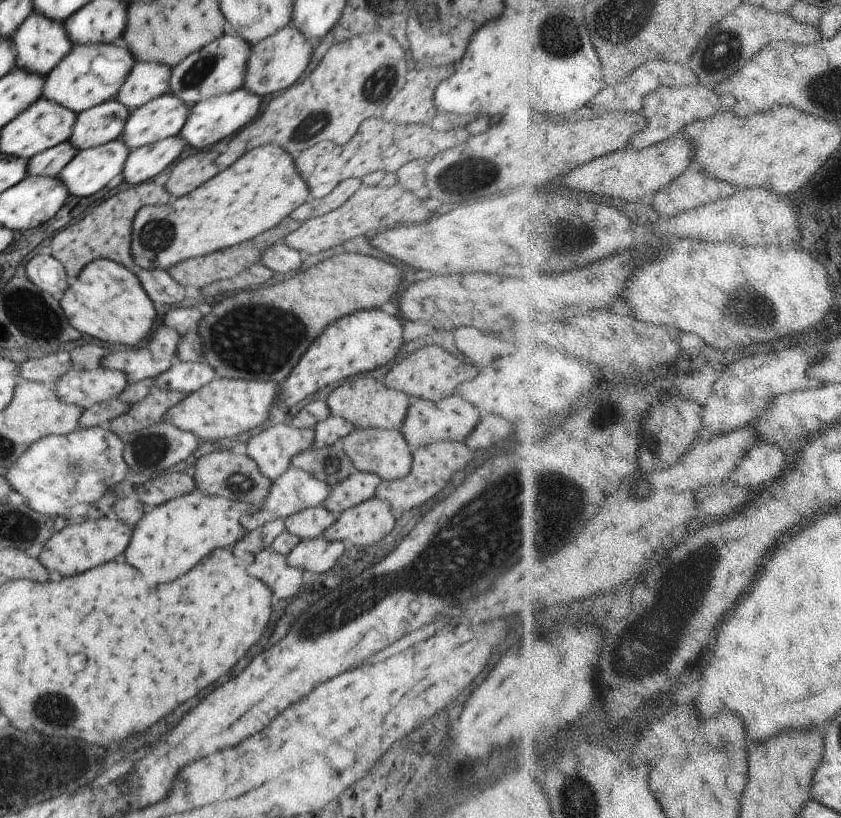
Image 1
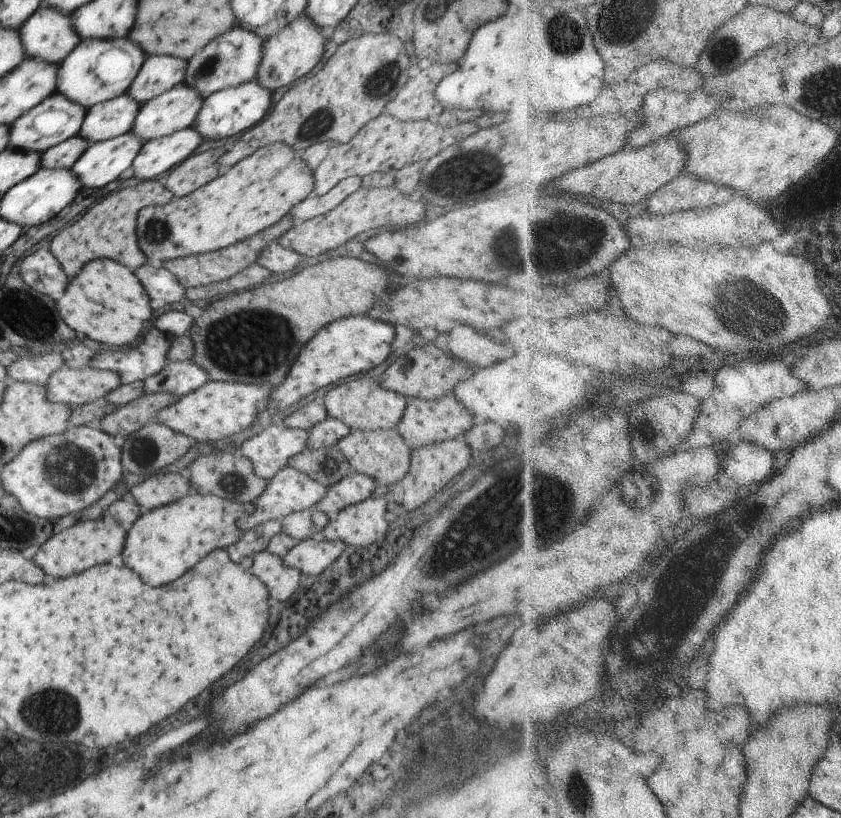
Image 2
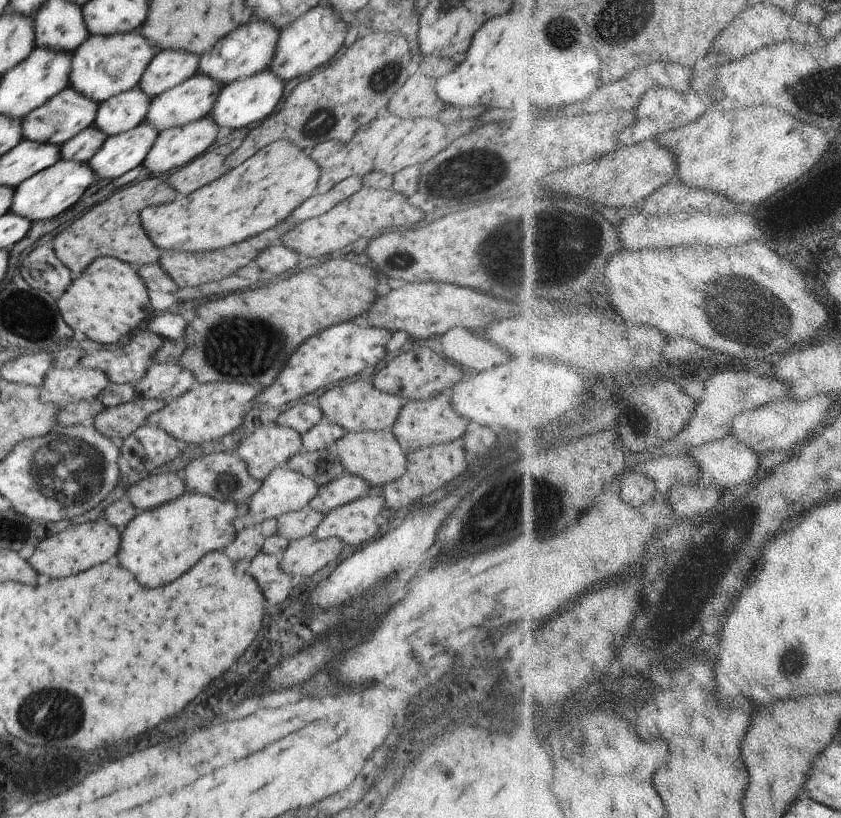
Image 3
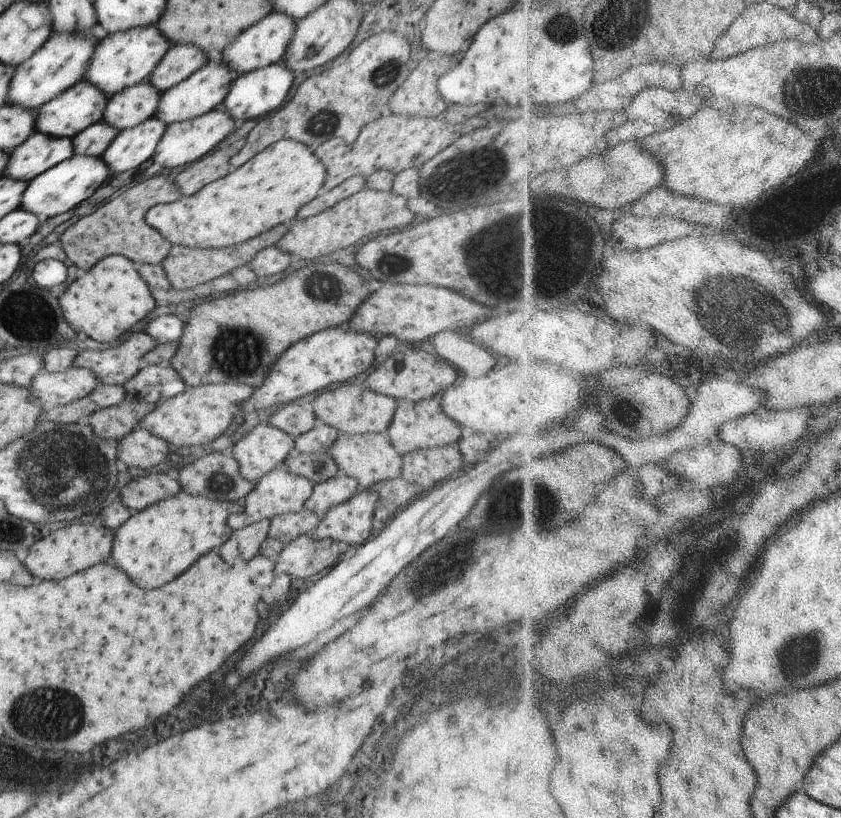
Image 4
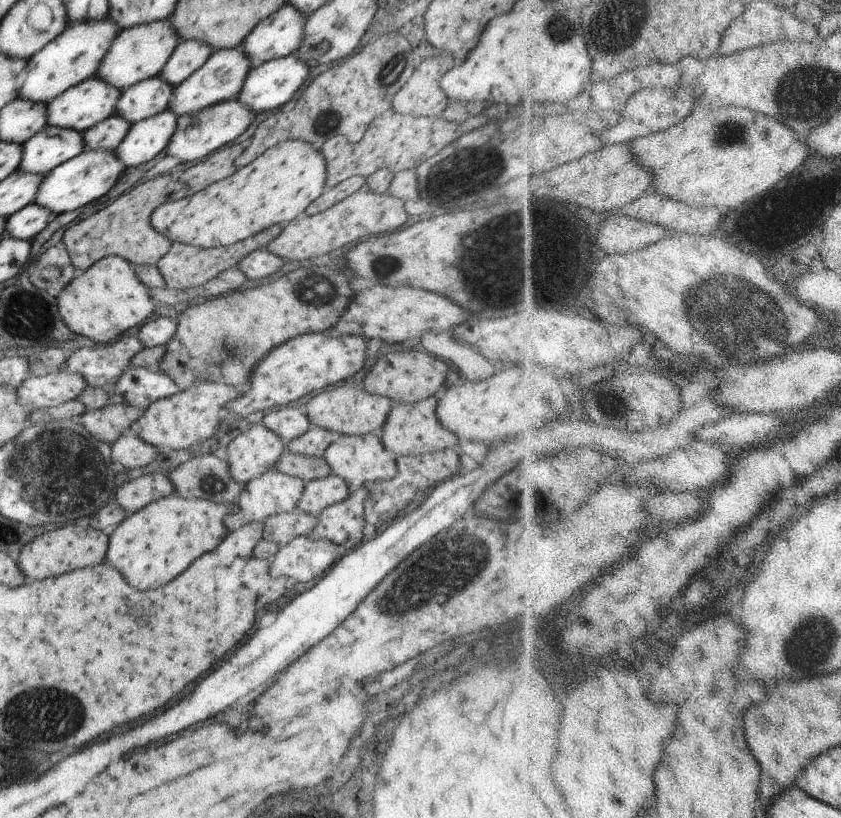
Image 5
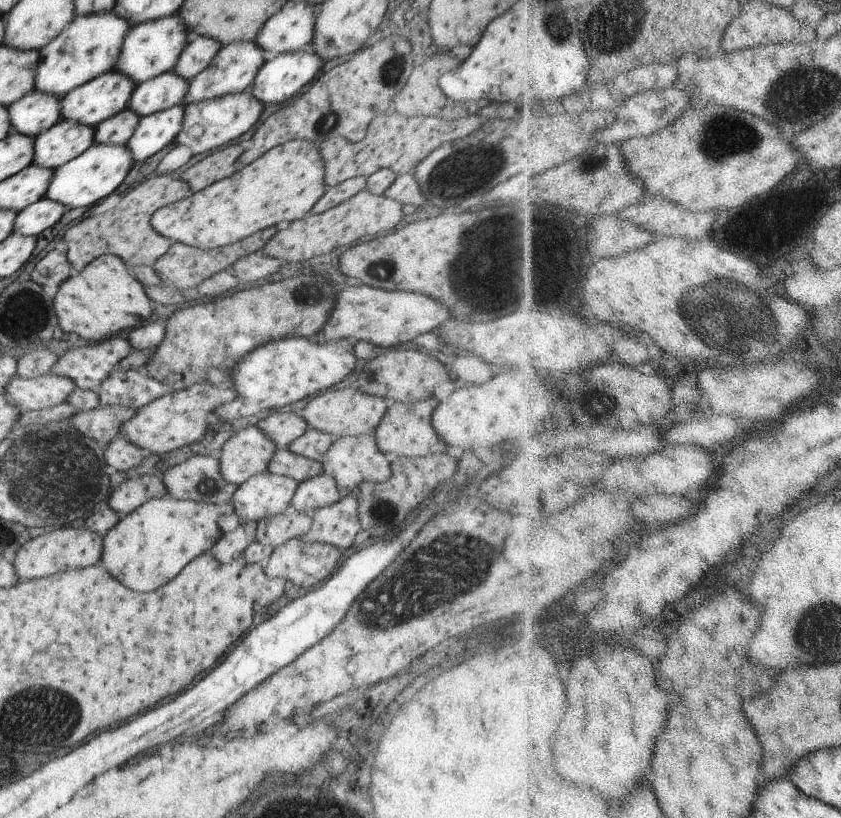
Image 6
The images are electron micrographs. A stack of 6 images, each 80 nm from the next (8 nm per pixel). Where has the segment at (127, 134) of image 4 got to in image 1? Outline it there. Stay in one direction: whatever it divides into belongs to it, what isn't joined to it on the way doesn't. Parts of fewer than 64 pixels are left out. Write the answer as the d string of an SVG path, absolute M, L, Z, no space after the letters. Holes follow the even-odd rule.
M120 138L78 150L77 155L60 171L58 178L67 186L70 195L82 198L96 194L114 176L123 172L131 152Z

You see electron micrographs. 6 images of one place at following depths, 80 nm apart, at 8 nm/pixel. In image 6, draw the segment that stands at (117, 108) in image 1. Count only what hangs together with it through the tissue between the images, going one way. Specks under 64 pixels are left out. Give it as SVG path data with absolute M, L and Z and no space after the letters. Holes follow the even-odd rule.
M174 70L162 73L139 83L130 97L128 107L143 117L159 110L182 105L189 82Z

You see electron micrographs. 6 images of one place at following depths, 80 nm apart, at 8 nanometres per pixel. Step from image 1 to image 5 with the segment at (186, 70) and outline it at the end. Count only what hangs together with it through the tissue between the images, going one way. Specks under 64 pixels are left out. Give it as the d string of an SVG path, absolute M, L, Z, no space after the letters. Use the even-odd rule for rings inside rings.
M291 4L282 5L270 18L260 22L242 44L254 67L269 60L285 57L299 50L305 40L308 15Z

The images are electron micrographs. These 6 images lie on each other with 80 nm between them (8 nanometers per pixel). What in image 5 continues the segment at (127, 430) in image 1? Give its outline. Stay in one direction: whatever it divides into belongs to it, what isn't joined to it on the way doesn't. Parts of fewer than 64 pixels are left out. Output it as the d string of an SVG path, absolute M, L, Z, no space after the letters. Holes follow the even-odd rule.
M122 402L120 405L108 404L102 408L88 410L77 420L101 443L113 445L123 430L140 418L145 409L139 409Z

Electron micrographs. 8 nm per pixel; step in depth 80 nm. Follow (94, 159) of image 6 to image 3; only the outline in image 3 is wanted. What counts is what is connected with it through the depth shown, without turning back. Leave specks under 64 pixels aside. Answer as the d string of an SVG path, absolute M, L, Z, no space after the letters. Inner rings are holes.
M58 161L46 170L38 172L16 188L9 212L19 217L30 219L32 224L57 217L68 210L86 193L89 186L98 182L97 174L90 165L74 161Z

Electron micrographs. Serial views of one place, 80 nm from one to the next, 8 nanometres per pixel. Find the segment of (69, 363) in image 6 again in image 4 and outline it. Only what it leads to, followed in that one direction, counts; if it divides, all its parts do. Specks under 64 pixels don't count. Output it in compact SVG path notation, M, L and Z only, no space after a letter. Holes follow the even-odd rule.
M129 332L121 345L104 350L80 350L73 358L74 367L91 370L98 383L122 385L144 366L142 357L158 343L143 332Z

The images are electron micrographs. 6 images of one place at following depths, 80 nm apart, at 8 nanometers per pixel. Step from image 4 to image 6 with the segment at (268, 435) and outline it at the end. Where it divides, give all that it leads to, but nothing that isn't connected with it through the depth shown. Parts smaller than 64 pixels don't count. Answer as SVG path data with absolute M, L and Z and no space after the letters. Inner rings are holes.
M258 426L237 431L224 444L218 460L221 475L236 486L267 470L277 448Z

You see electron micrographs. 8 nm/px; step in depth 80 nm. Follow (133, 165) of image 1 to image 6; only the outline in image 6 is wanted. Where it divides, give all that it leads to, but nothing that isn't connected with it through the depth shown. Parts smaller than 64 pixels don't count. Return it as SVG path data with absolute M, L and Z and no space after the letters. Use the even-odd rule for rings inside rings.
M250 90L190 103L185 106L182 130L177 134L175 142L188 146L193 155L214 151L246 134L258 122L265 108L263 102Z

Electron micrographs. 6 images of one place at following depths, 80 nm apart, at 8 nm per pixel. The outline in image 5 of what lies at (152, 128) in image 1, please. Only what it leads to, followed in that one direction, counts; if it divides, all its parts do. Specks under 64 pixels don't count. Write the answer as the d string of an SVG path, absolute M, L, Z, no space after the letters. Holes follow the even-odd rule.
M243 48L218 49L214 51L206 64L191 74L184 82L173 88L173 98L167 107L180 118L184 113L196 113L208 105L229 101L241 92L248 73L254 68Z

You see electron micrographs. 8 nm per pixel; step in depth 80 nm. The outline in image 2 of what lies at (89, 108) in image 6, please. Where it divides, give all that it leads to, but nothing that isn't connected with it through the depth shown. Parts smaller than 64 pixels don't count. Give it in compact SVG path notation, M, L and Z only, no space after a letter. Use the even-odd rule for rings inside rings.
M54 92L13 122L9 128L9 146L21 151L38 151L42 154L50 147L78 135L87 112L86 107L72 102L63 94Z

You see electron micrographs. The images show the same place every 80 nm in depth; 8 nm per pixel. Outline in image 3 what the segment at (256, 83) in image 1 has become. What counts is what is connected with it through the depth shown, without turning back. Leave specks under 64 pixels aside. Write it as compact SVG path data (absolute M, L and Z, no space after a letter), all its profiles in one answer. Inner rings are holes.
M318 4L282 30L273 61L268 69L274 71L285 82L312 72L314 68L328 62L342 48L348 25L347 17L341 16L336 9L331 9L330 5Z

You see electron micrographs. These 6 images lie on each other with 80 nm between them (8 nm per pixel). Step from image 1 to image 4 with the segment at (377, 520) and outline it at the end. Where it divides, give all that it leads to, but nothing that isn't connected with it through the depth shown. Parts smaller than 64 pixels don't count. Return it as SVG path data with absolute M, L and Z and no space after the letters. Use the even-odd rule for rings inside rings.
M375 488L358 491L352 498L331 506L312 532L315 539L332 539L362 544L372 536L373 512L377 506Z

